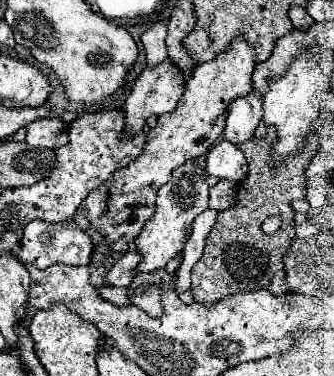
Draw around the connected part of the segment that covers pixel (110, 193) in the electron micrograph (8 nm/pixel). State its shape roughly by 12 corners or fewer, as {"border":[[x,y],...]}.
{"border":[[235,37],[199,63],[145,151],[87,195],[115,253],[153,215],[157,189],[205,155],[249,93],[255,49]]}

